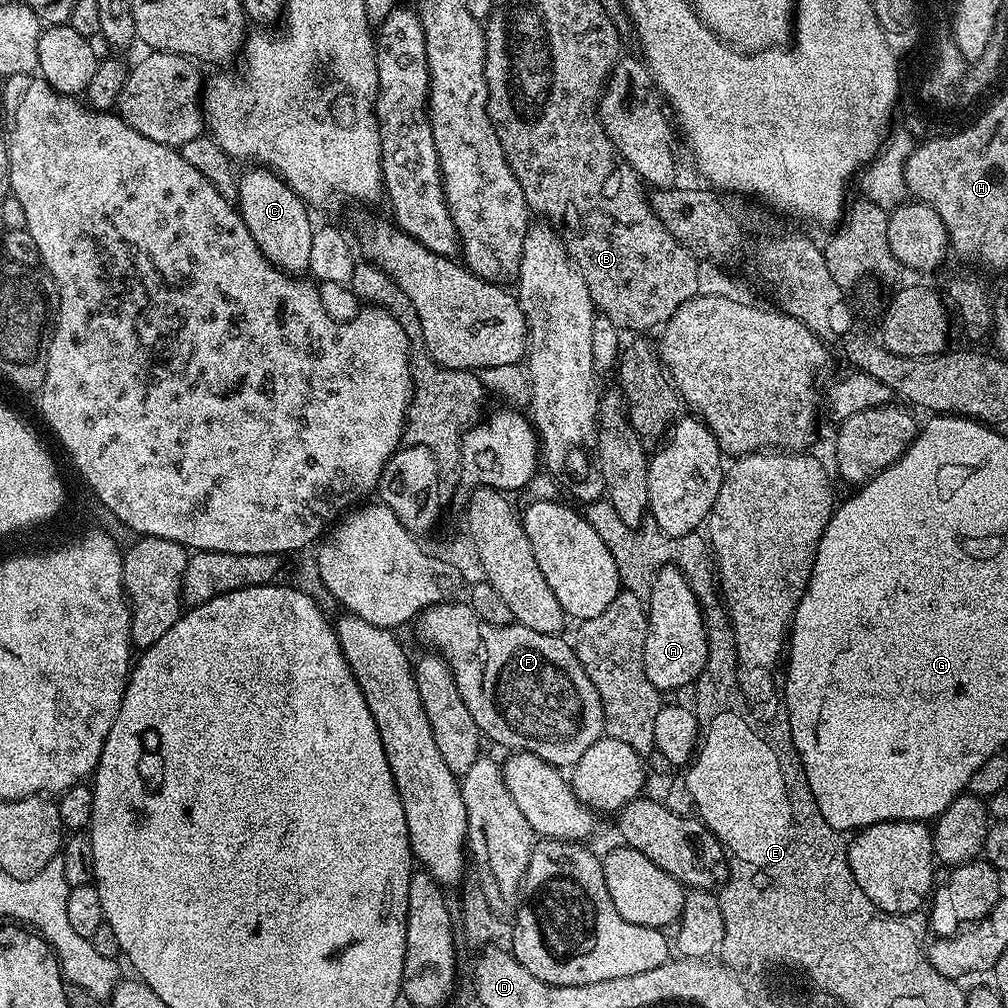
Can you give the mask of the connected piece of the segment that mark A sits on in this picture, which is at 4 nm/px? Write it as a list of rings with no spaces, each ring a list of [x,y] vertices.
[[[679,568],[661,569],[652,577],[647,589],[646,609],[648,632],[645,635],[644,674],[661,693],[667,694],[675,688],[695,685],[702,666],[706,666],[708,653],[707,631],[695,592],[688,585]]]

